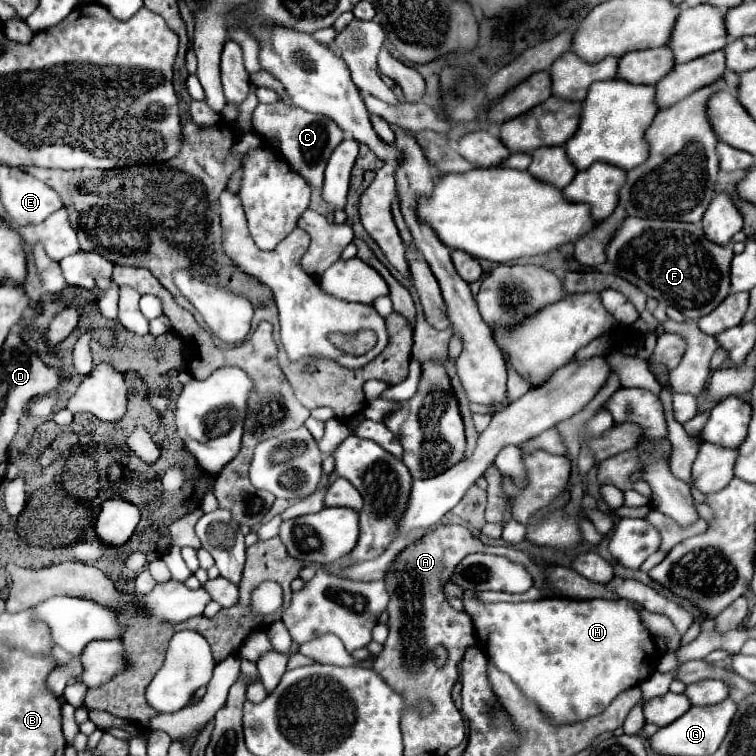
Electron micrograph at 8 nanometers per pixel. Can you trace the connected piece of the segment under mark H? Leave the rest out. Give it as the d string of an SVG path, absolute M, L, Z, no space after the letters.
M472 591L462 595L464 611L472 617L480 645L488 661L502 673L510 675L514 685L538 705L552 725L586 721L586 717L600 715L624 690L647 679L660 661L656 641L644 625L640 613L642 605L634 601L578 601L566 597L544 597L530 603L478 603Z

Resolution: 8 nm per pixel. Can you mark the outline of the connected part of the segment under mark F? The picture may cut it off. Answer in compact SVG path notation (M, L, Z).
M626 217L606 249L606 267L642 289L648 297L678 309L686 319L700 319L730 293L732 249L704 237L698 223Z

